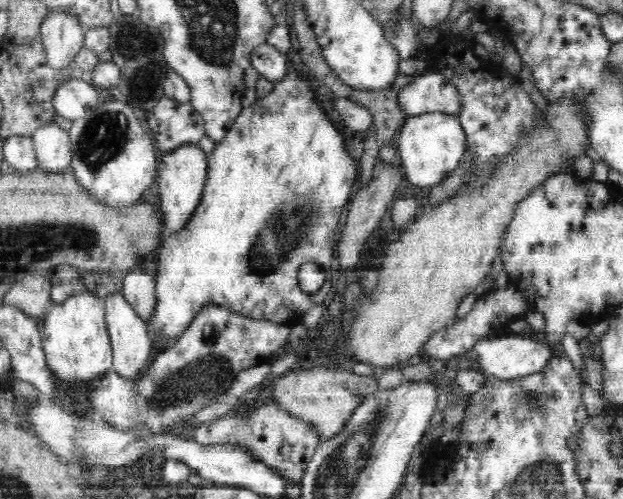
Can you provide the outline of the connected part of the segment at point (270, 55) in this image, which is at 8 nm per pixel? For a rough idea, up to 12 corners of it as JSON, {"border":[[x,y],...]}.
{"border":[[269,43],[255,48],[251,64],[261,78],[283,80],[286,53]]}

